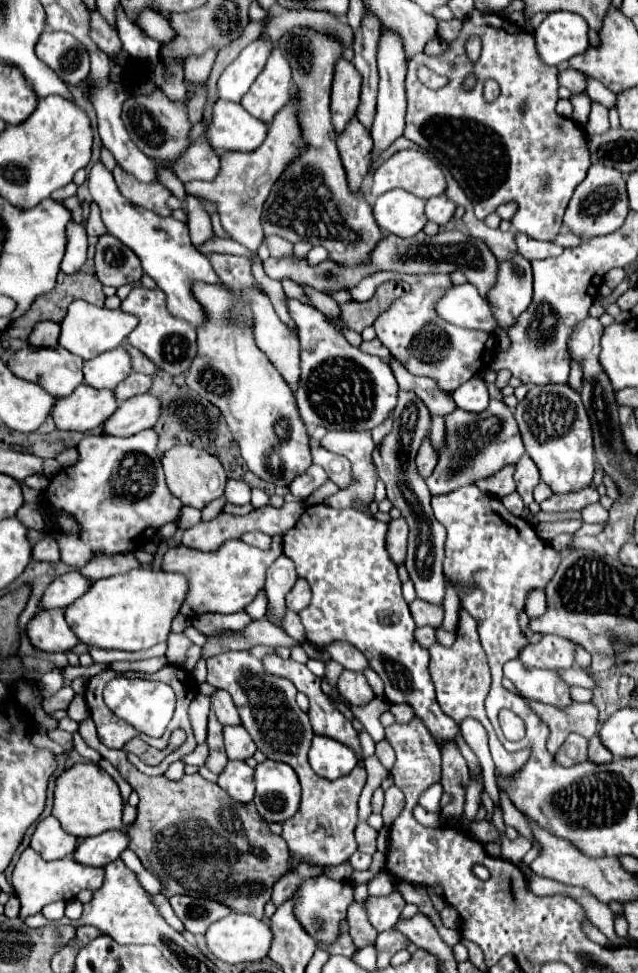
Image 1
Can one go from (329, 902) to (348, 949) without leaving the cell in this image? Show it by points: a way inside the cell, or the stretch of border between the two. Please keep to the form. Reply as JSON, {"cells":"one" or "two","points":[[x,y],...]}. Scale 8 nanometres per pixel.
{"cells":"two","points":[[317,943],[319,941],[330,943],[337,936],[337,931],[339,931],[339,923],[343,919],[347,919]]}

